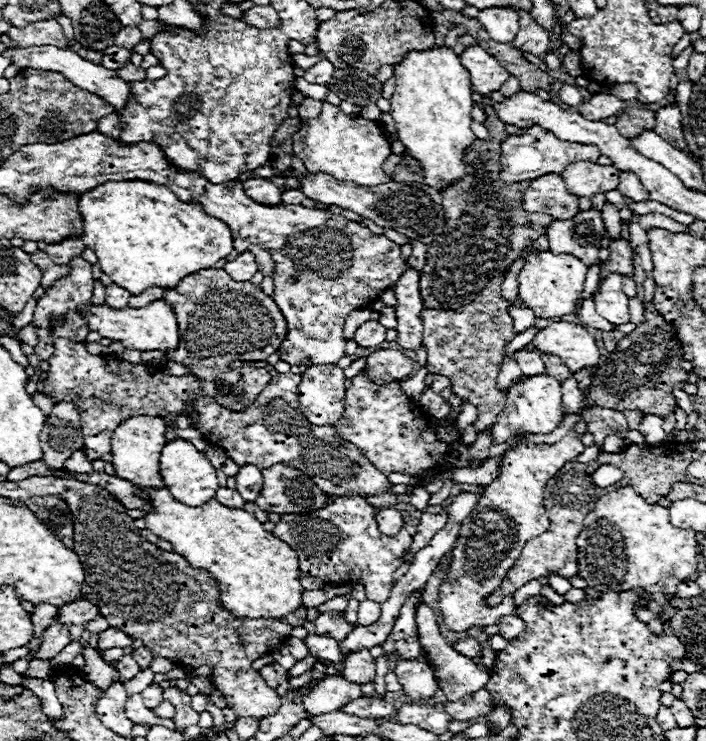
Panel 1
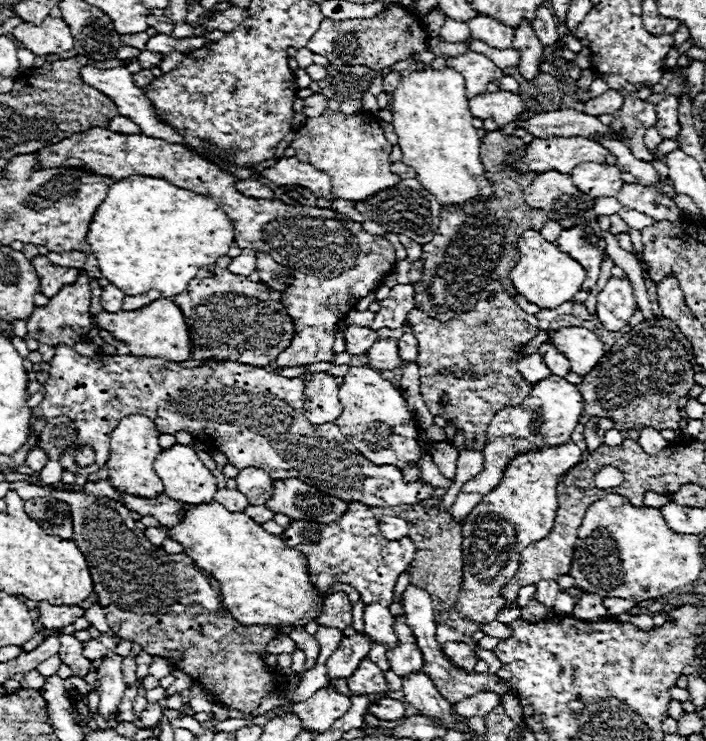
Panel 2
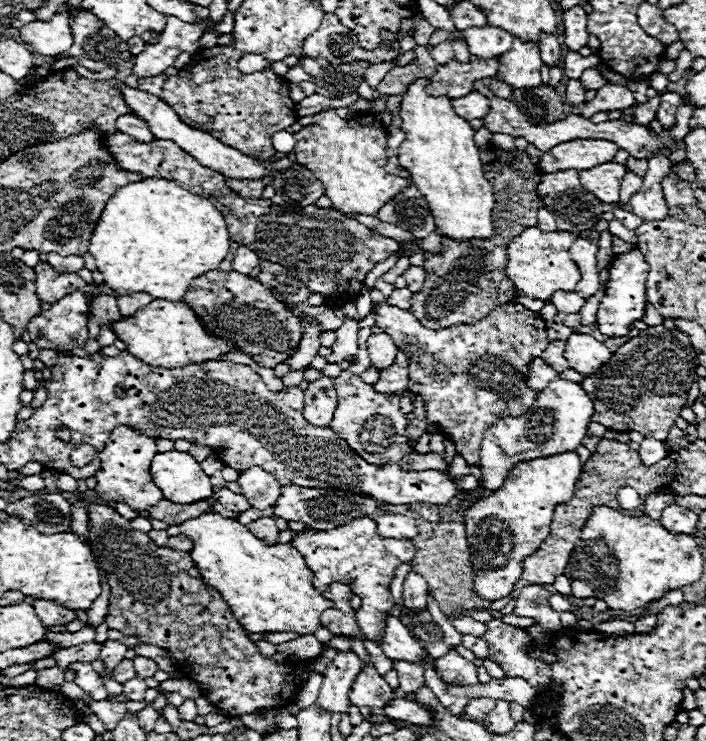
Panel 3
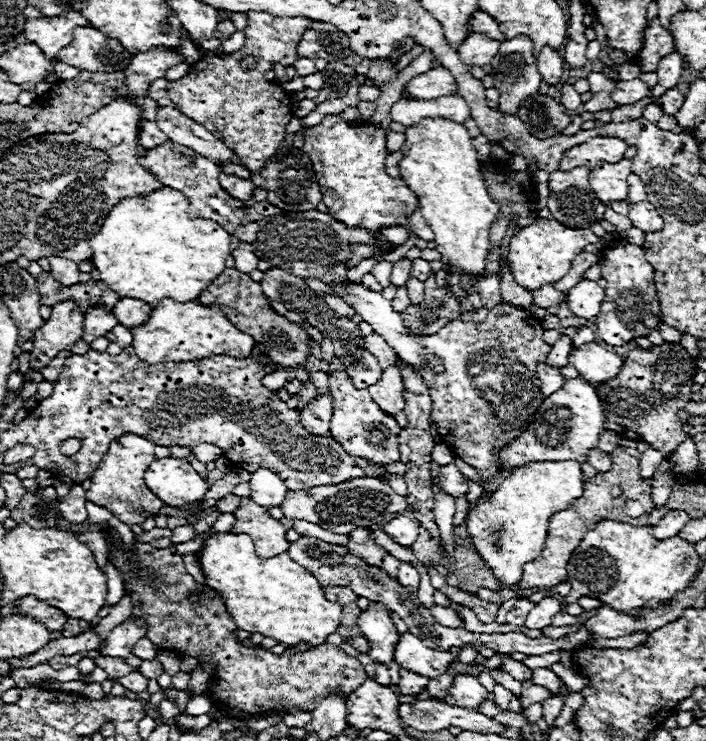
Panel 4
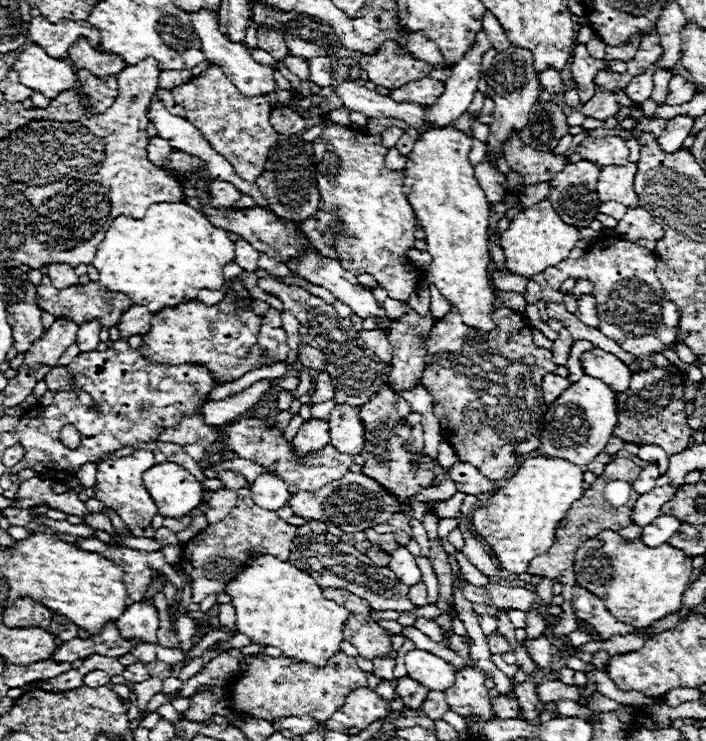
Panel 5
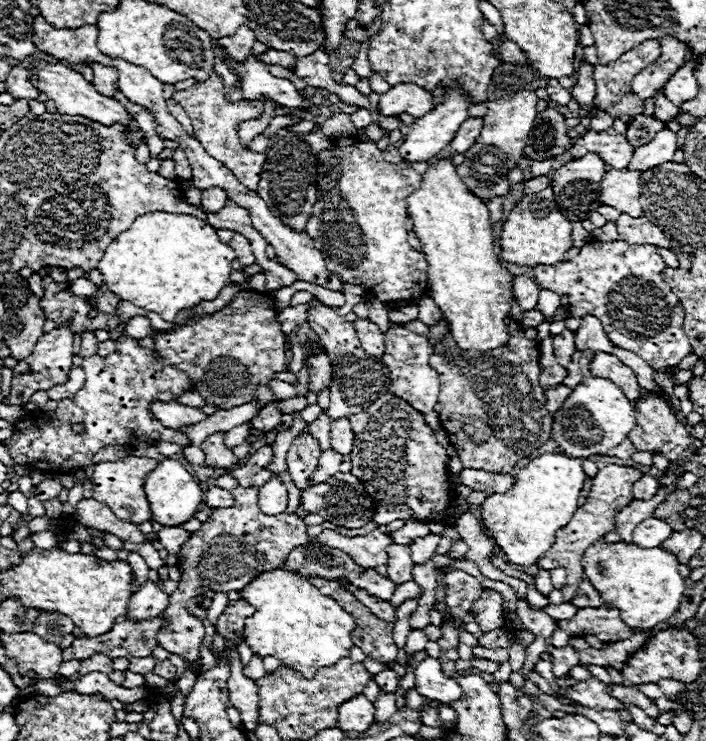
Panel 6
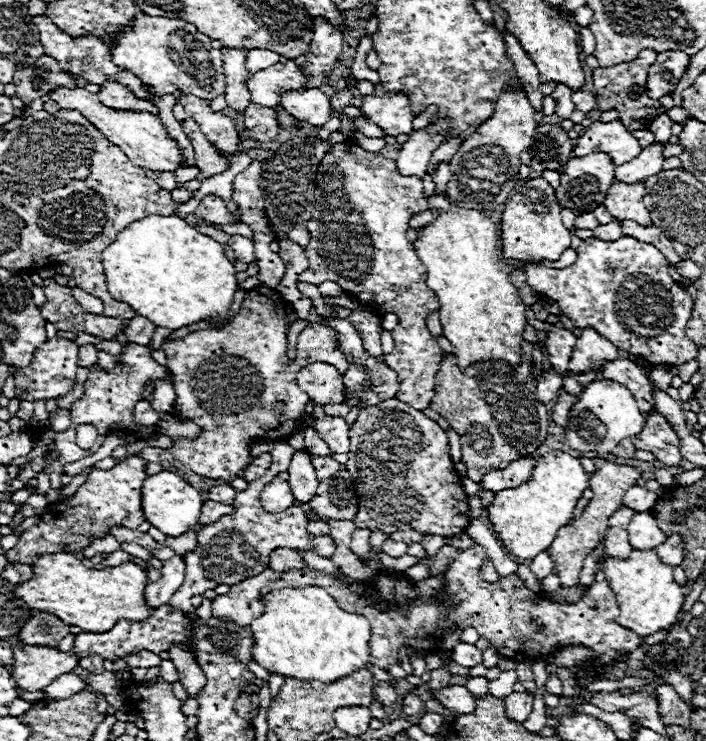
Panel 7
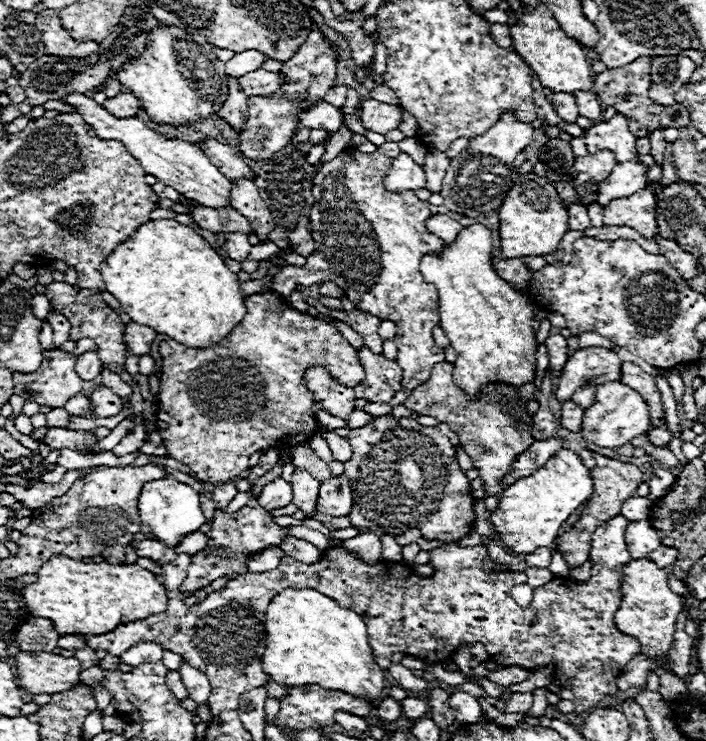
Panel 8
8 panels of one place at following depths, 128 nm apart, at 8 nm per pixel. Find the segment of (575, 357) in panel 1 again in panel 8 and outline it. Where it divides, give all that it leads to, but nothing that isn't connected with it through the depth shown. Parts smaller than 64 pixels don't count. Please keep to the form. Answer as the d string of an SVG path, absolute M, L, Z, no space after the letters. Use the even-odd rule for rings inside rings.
M624 362L622 382L632 386L636 392L640 392L640 396L648 402L650 416L652 416L652 426L654 428L666 426L666 422L664 422L664 408L662 408L662 396L660 396L660 390L656 386L656 380L650 374L642 372L636 364Z

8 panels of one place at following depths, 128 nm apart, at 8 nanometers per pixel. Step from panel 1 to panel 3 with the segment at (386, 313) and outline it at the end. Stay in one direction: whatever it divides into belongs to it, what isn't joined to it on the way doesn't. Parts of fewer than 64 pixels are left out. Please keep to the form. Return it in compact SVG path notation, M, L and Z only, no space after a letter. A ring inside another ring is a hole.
M408 288L394 289L392 294L388 297L386 303L408 310L411 307L411 298L413 293ZM365 328L358 331L358 343L359 349L356 355L356 363L352 364L348 370L356 375L359 375L366 371L371 366L371 361L369 359L369 354L367 351L367 341L368 337L365 337Z

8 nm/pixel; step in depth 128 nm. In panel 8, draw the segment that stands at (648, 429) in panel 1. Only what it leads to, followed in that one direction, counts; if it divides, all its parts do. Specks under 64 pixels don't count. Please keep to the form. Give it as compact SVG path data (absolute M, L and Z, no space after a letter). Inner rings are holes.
M632 496L628 498L628 502L624 502L622 506L622 516L626 516L630 522L634 520L640 520L640 518L648 518L648 512L650 512L650 506L652 502L648 498L642 498L642 496Z

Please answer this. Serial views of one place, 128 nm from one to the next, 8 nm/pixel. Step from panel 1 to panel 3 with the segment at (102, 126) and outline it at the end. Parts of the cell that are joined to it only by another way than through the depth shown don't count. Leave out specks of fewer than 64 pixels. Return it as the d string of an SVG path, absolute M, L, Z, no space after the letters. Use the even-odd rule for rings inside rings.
M124 114L124 116L120 116L116 120L116 130L136 138L138 142L154 142L156 140L156 136L150 132L148 124L142 118L138 118L136 114Z

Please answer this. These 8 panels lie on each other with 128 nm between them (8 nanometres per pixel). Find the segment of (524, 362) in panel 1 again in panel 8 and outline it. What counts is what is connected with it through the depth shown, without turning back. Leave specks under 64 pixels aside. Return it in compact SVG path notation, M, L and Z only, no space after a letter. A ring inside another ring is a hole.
M572 400L562 404L560 422L564 428L568 428L570 432L580 432L582 430L582 418L584 418L584 410L580 406L576 406Z

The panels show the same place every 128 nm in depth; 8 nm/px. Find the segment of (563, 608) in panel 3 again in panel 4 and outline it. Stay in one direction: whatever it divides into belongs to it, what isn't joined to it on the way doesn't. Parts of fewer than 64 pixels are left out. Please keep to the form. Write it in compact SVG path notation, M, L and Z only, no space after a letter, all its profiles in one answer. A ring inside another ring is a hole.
M542 598L528 614L524 626L526 628L544 628L544 626L550 626L552 624L552 616L560 612L560 606L554 598Z

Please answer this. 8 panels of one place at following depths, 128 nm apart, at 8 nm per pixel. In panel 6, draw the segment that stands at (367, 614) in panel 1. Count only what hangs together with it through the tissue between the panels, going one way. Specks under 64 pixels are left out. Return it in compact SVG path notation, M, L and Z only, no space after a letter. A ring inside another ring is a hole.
M432 656L422 660L416 666L416 690L424 694L428 700L436 700L442 704L452 704L456 698L462 698L462 688L454 678L446 678L442 674L440 662Z

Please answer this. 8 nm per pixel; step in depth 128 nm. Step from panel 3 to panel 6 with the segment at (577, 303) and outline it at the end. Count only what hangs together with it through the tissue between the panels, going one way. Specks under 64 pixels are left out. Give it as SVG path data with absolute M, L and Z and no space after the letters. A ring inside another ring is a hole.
M514 276L514 298L518 302L518 306L526 312L526 310L534 310L538 304L538 284L532 278L526 276Z

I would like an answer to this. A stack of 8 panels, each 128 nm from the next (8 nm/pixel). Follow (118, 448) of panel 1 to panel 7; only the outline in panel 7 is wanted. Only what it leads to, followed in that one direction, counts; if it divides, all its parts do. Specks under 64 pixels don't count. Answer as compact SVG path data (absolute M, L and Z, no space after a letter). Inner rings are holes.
M138 456L120 462L112 470L92 470L88 480L76 490L74 496L66 500L58 500L58 516L44 512L40 514L40 522L30 530L24 530L16 542L16 546L8 552L8 562L28 564L40 554L52 554L56 550L68 550L70 554L84 552L90 546L90 540L96 536L110 534L112 526L128 526L136 530L144 522L142 512L142 482L152 474L158 474L162 466L158 462L146 462Z

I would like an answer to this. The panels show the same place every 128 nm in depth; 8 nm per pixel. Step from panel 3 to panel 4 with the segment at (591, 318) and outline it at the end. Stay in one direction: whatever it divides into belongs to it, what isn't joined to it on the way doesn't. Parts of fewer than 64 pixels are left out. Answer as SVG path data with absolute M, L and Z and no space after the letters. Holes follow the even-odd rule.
M586 326L578 328L576 336L572 338L572 344L574 344L574 346L582 346L584 342L594 342L594 332L592 332L590 328L586 328Z

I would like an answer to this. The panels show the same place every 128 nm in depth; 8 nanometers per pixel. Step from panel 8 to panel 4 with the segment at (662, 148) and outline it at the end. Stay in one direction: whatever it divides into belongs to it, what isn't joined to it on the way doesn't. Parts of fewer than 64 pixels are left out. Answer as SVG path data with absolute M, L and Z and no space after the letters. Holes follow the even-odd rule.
M678 52L668 54L666 58L662 58L656 66L656 74L658 74L658 84L652 88L652 96L662 96L668 88L672 88L674 84L678 84L680 74L684 68L684 60Z

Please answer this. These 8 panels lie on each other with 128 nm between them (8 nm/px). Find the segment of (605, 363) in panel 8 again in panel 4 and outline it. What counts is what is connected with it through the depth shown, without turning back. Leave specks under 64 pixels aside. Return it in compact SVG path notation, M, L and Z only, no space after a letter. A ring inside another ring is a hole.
M580 280L568 296L568 308L582 320L596 320L596 314L600 310L604 298L604 288L600 288L596 282Z

